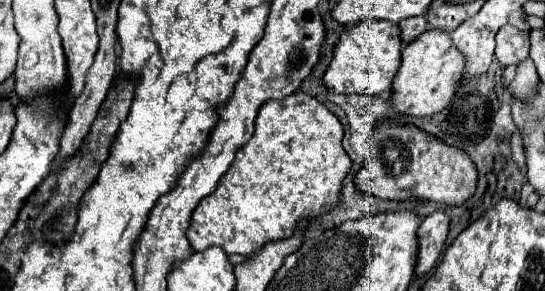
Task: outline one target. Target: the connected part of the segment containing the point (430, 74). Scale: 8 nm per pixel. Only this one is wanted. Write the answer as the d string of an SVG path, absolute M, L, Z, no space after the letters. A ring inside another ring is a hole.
M438 28L426 30L420 38L402 50L402 66L394 78L394 108L410 116L434 116L442 112L460 86L464 66L464 54L452 44L450 32Z

